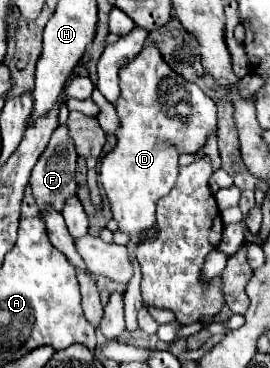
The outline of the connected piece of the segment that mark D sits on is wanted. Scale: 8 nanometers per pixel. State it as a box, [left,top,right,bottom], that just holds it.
[100,43,216,263]

